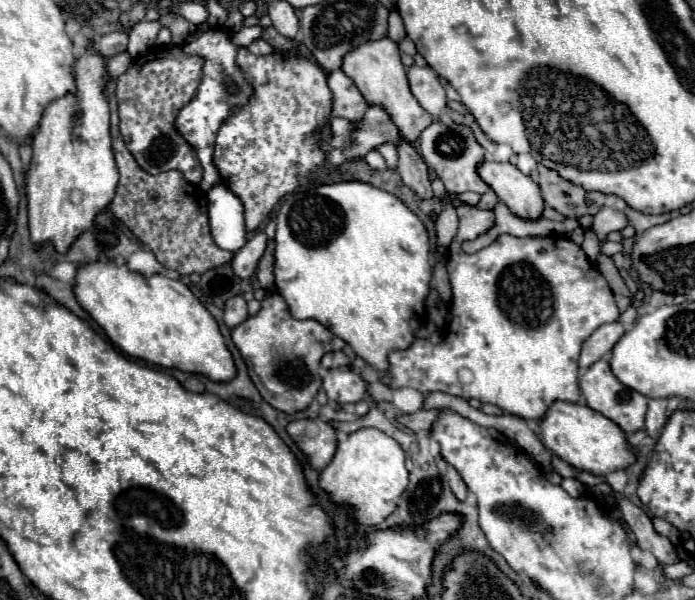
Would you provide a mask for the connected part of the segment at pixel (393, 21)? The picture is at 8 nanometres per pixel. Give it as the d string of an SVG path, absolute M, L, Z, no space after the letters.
M391 11L388 18L388 34L387 36L394 42L400 42L406 37L406 31L402 18L398 11Z

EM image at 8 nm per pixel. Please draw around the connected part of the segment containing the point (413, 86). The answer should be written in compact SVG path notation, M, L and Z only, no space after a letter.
M412 65L408 69L408 81L410 81L410 91L418 99L418 103L432 117L440 117L442 109L446 107L446 93L444 93L444 87L440 85L434 69Z

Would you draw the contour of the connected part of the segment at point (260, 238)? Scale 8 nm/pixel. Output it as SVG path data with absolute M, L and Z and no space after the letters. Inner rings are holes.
M258 231L252 239L248 239L248 243L234 253L234 259L232 259L232 271L240 277L240 279L250 279L256 271L256 265L260 261L260 257L264 255L264 239L266 235L262 231Z

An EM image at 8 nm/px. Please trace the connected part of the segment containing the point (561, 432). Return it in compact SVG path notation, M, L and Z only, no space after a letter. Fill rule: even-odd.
M556 401L550 405L548 413L540 421L542 443L554 451L560 459L570 463L576 469L588 471L592 475L610 475L614 471L626 469L636 463L636 453L628 447L626 433L602 413L590 409L582 403Z

